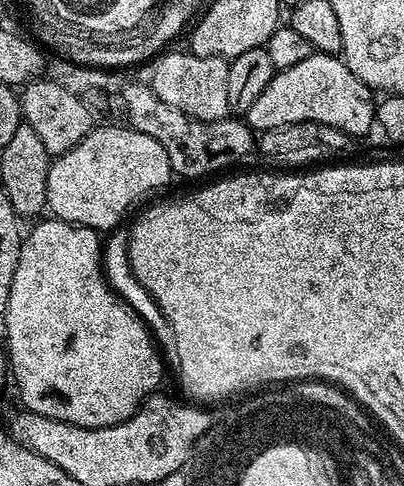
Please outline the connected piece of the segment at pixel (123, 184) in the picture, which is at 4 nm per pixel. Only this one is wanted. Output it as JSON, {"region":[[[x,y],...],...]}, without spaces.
{"region":[[[95,126],[76,147],[68,150],[63,156],[53,157],[48,170],[48,194],[46,208],[57,219],[67,220],[70,224],[83,224],[85,228],[95,230],[113,230],[119,227],[122,215],[137,202],[141,196],[154,192],[172,180],[168,153],[164,146],[156,142],[156,138],[148,138],[148,134],[137,132],[135,128],[101,128]]]}

